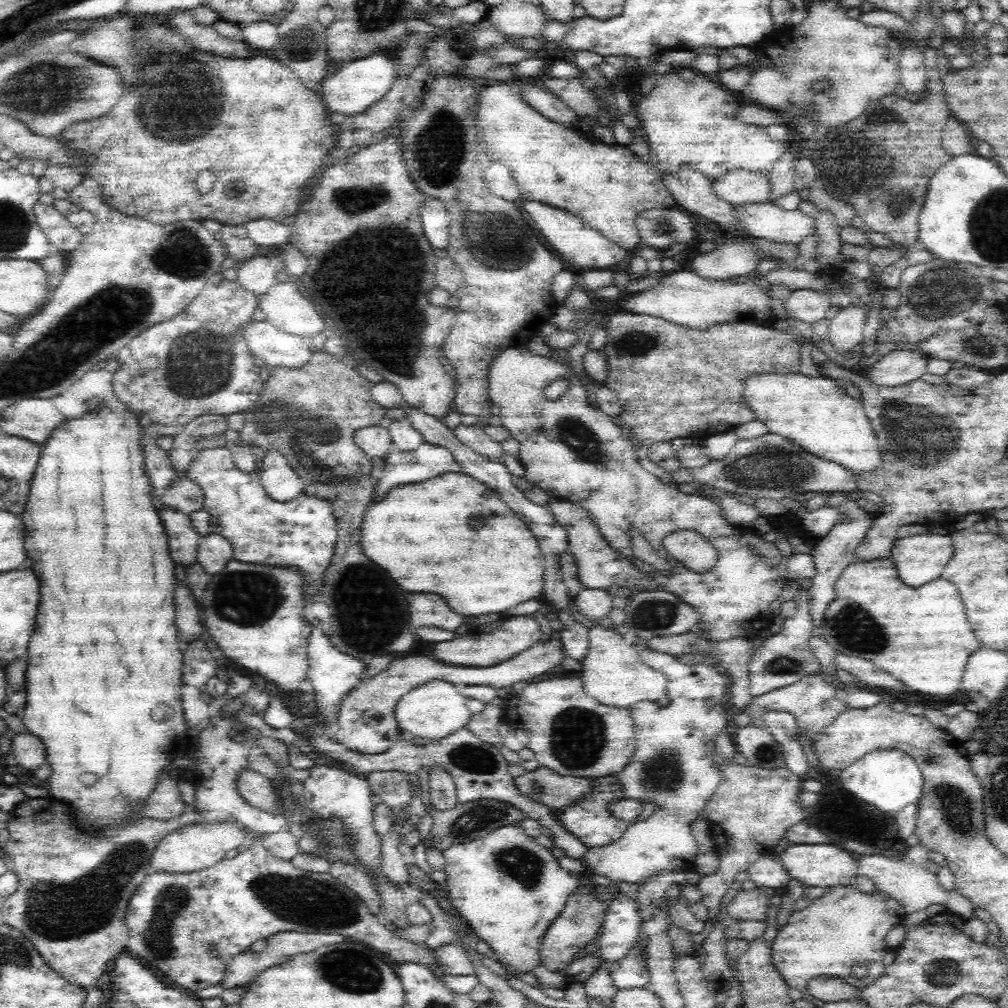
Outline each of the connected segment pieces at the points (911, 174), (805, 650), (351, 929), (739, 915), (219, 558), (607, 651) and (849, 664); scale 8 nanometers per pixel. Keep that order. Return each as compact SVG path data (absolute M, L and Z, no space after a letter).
M929 46L923 47L923 58L928 86L925 95L918 102L910 102L896 94L893 97L870 102L862 116L847 122L844 126L835 127L836 131L829 131L818 142L811 139L810 143L817 188L828 191L832 197L852 205L870 232L880 232L896 244L908 248L918 245L919 214L930 180L953 157L943 147L941 139L946 121L952 117L944 90L941 89L942 76L948 69L946 60L942 51Z
M799 589L793 598L797 604L793 617L781 619L780 631L766 638L766 641L756 648L748 665L748 691L753 697L794 684L797 680L802 680L804 676L820 673L820 662L815 658L810 647L810 632L812 632L810 599L809 590Z
M249 843L246 845L246 850L238 853L235 857L230 859L222 859L204 868L204 870L197 870L196 872L152 872L144 878L144 882L136 888L136 892L132 894L130 902L128 904L128 910L126 910L126 927L128 927L128 942L126 942L126 952L134 955L134 957L140 959L146 966L156 966L158 970L164 972L174 985L183 991L191 994L195 994L198 997L198 992L214 984L221 984L226 972L226 966L228 962L234 958L237 954L242 954L249 950L250 946L256 942L256 940L264 940L272 934L278 934L278 932L301 932L301 933L324 933L324 934L342 934L349 940L356 940L366 943L368 946L376 949L385 959L396 960L396 962L414 962L420 963L423 966L434 970L434 965L437 964L435 960L435 950L425 948L423 945L404 940L394 932L384 927L384 921L379 916L372 914L367 907L367 904L355 893L352 892L345 884L335 880L333 876L328 873L316 874L315 872L306 872L298 870L290 861L282 860L277 856L274 856L267 848L264 848L262 844Z
M739 889L726 906L726 914L736 920L766 920L770 896L758 889Z
M210 534L201 538L197 561L204 567L208 576L216 575L222 573L230 561L234 561L234 549L226 538Z
M609 620L590 626L589 654L579 671L584 679L584 691L600 704L614 708L629 709L641 700L664 701L667 696L666 675L642 663L638 647L626 642L622 631L623 628L618 628Z
M836 654L836 668L846 670L854 676L855 680L860 680L868 686L878 686L878 688L892 688L892 690L907 690L904 683L892 678L890 674L886 674L884 670L878 670L872 662L864 660L864 658Z

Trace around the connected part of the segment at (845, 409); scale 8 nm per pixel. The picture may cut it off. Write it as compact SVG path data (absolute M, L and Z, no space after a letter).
M802 372L793 373L752 373L743 384L743 397L753 414L763 422L769 432L784 437L804 447L808 453L824 460L838 463L852 471L856 476L860 473L875 471L881 465L881 454L875 432L866 416L863 404L850 397L845 388L830 377L806 376Z

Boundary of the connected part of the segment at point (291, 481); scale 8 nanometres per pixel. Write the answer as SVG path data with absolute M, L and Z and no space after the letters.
M278 449L260 455L260 482L268 496L276 502L290 502L304 490L302 479Z

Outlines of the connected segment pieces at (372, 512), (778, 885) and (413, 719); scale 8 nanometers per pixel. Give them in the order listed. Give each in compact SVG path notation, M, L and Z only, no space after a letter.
M447 472L421 483L405 484L391 488L392 492L379 501L372 501L368 505L364 522L362 522L362 538L360 545L365 556L370 560L374 560L380 568L384 568L392 580L396 580L396 584L402 590L408 592L434 592L438 596L442 596L446 600L446 604L462 614L462 616L478 616L478 614L486 614L486 612L504 612L508 608L514 608L526 600L534 600L542 596L544 590L544 558L543 553L538 548L538 542L534 540L532 531L528 530L528 526L514 514L512 510L500 500L500 495L495 489L488 488L482 481L472 478L470 475L457 472Z
M761 856L746 872L756 886L783 891L791 880L778 856Z
M431 680L418 688L413 688L398 700L394 716L402 731L412 732L425 741L440 740L465 728L471 713L466 706L467 698L456 686L447 680Z

